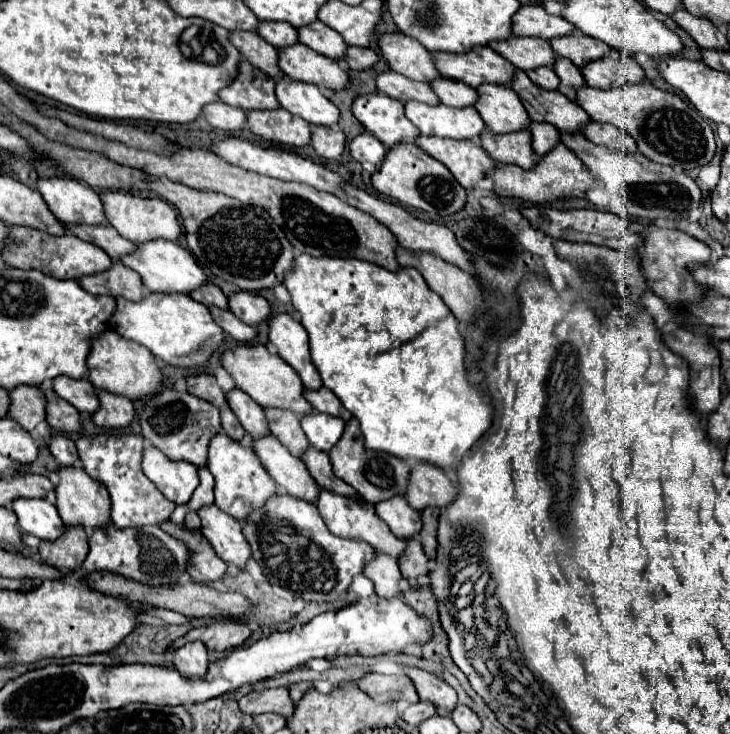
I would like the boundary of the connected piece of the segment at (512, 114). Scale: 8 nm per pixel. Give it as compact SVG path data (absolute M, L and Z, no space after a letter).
M478 87L478 103L474 105L486 123L486 127L494 133L512 133L526 129L530 125L530 117L518 99L518 95L510 87Z

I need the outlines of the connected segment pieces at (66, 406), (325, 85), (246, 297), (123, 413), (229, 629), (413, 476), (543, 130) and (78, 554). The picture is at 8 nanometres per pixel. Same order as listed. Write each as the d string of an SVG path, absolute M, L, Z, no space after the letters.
M42 385L40 389L46 395L46 421L48 421L48 425L56 431L80 433L82 431L80 413L70 403L60 399L50 387Z
M302 43L278 49L278 67L290 79L314 83L322 89L340 91L348 83L348 75L338 61L326 59Z
M238 291L228 297L230 311L248 325L256 325L270 317L270 305L264 297L248 291Z
M98 391L100 409L92 415L92 421L104 429L126 429L134 421L134 405L130 399L106 391Z
M214 619L210 625L192 629L188 635L178 639L176 647L190 641L202 641L206 643L208 651L222 653L222 651L240 647L250 635L252 635L252 629L246 623L234 621L234 619Z
M414 463L410 469L410 487L406 489L406 501L416 511L424 507L446 507L458 495L458 483L452 483L440 467L426 463Z
M532 123L530 133L534 153L540 157L546 155L546 151L550 151L550 147L554 147L560 141L560 131L550 123Z
M80 525L66 527L66 535L54 543L40 543L40 557L62 571L76 571L88 555L88 531Z

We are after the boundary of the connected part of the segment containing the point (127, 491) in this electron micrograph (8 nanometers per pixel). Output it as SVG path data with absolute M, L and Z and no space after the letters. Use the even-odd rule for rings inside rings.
M80 433L76 437L76 449L82 459L86 473L108 487L110 493L110 519L114 527L142 527L142 525L160 525L166 521L172 511L174 503L168 501L158 487L142 473L142 451L144 451L144 437L134 433L104 433L104 435L88 435Z

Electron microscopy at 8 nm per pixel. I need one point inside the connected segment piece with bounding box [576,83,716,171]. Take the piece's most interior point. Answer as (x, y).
(667, 129)

